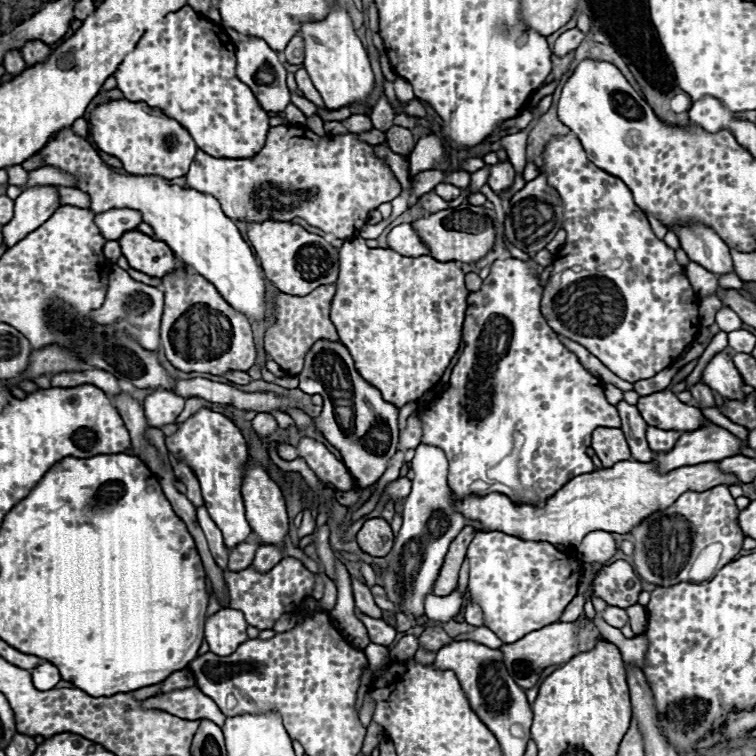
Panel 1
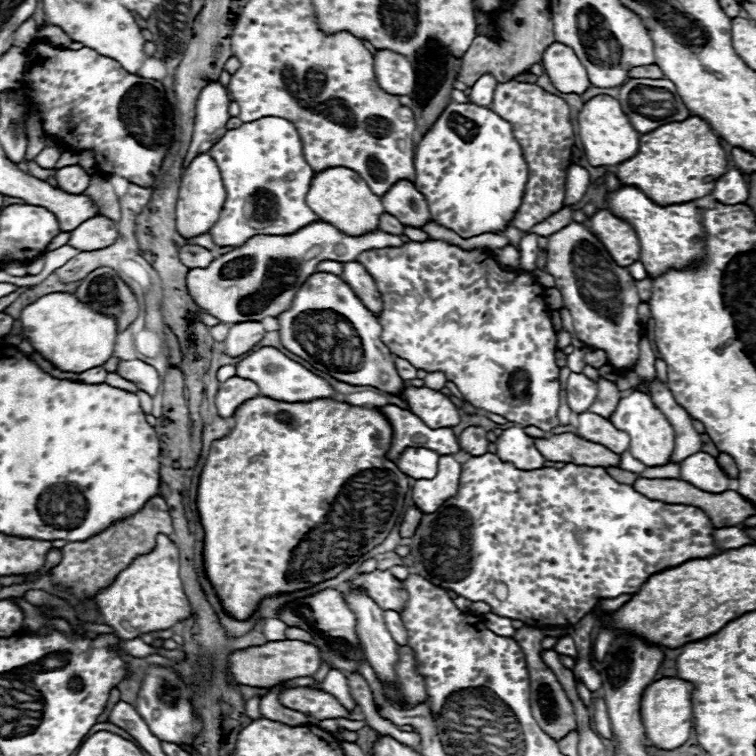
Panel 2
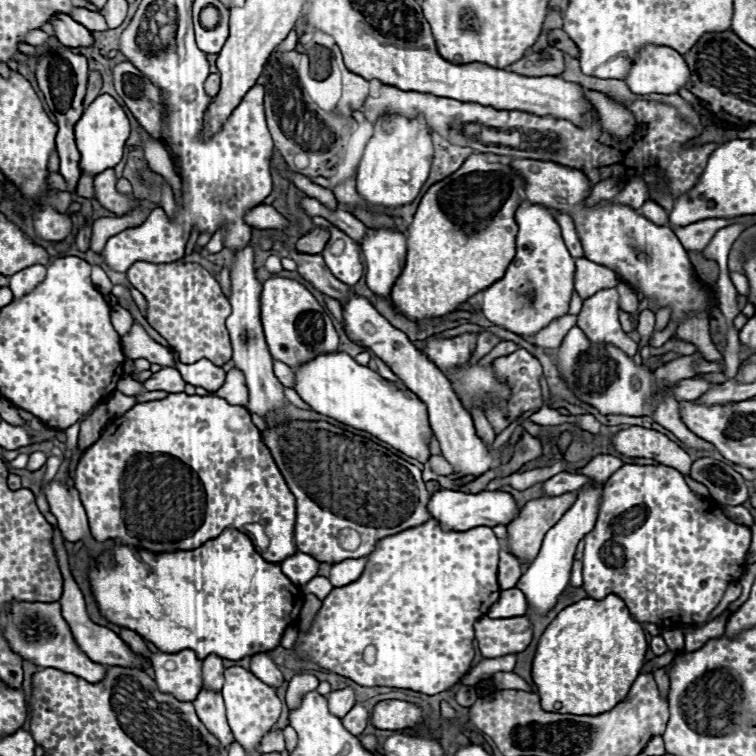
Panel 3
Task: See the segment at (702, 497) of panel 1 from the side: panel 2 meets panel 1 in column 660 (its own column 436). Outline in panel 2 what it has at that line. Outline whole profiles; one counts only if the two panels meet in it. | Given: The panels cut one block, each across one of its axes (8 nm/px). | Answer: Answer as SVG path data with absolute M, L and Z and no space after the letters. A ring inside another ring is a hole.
M486 452L482 456L472 456L466 464L462 464L462 478L460 478L458 494L448 498L434 514L424 514L422 520L420 520L420 526L414 532L414 536L404 540L404 544L410 546L408 558L412 560L412 566L410 566L412 574L418 574L418 576L426 578L440 588L452 590L466 600L486 602L486 604L490 604L492 612L502 616L502 618L522 620L524 624L536 626L536 628L548 628L548 626L572 626L572 624L580 622L596 606L598 600L616 598L620 594L636 594L652 574L662 572L666 568L680 566L682 562L692 560L692 558L706 558L706 556L716 554L716 544L714 544L712 530L714 530L714 526L702 510L698 510L694 506L664 504L664 502L658 502L658 500L650 500L650 498L642 496L640 492L636 492L632 486L618 484L614 478L610 478L610 474L604 468L566 464L562 470L540 468L540 470L526 472L526 470L518 470L510 462L500 460L496 454ZM496 582L506 582L508 584L508 598L506 600L498 600L494 596L494 584Z

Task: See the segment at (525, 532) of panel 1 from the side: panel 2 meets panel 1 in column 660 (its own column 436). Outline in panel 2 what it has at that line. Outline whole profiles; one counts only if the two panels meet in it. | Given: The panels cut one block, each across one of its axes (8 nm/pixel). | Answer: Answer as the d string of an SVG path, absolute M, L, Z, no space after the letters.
M440 456L438 472L430 480L416 480L412 486L412 500L416 506L420 506L422 512L430 514L432 510L438 510L452 494L456 494L460 484L460 472L462 466L456 462L454 456Z

